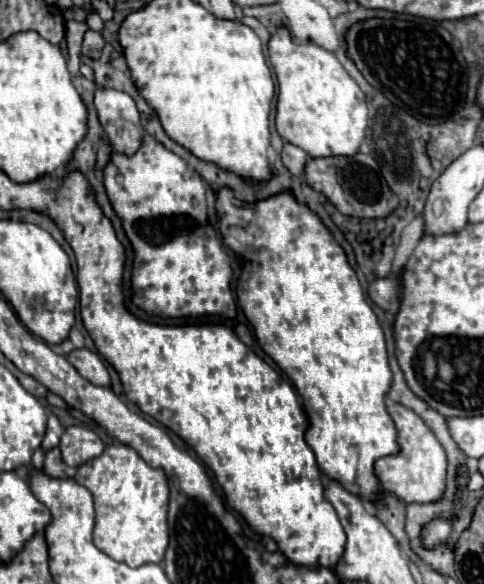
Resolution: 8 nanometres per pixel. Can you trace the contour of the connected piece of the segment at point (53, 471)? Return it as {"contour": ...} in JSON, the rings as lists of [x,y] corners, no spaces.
{"contour":[[[54,448],[54,450],[46,452],[46,458],[44,458],[44,474],[50,476],[50,478],[74,478],[76,468],[66,466],[62,462],[60,448]]]}

